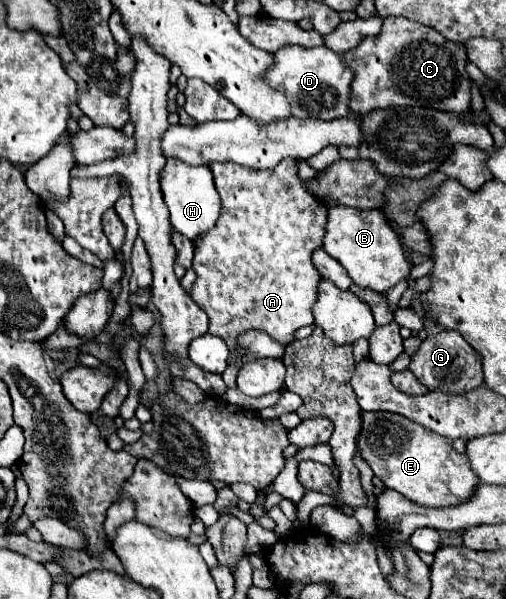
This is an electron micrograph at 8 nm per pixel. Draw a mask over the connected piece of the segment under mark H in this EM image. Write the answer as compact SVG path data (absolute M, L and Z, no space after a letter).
M166 161L166 169L162 173L162 193L170 211L170 225L174 231L182 233L190 241L196 241L202 233L216 227L222 203L214 189L212 173L208 167L190 167L182 161Z

